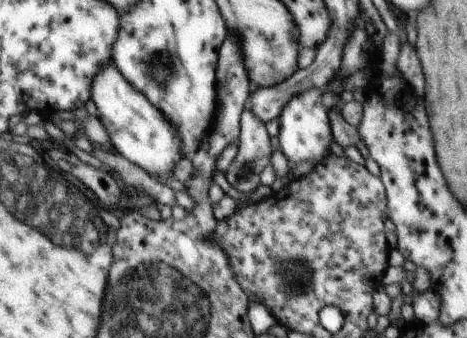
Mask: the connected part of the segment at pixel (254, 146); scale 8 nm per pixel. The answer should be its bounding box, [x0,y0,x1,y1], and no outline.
[226,102,272,192]

